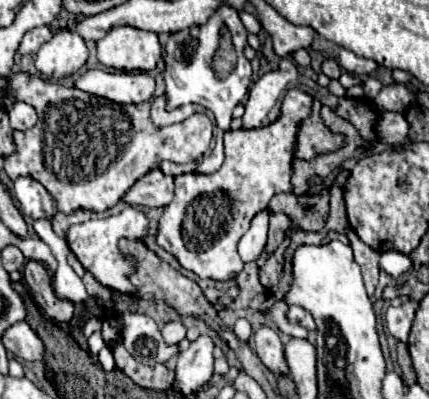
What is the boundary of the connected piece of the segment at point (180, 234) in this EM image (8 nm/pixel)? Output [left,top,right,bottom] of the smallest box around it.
[158,88,312,282]

